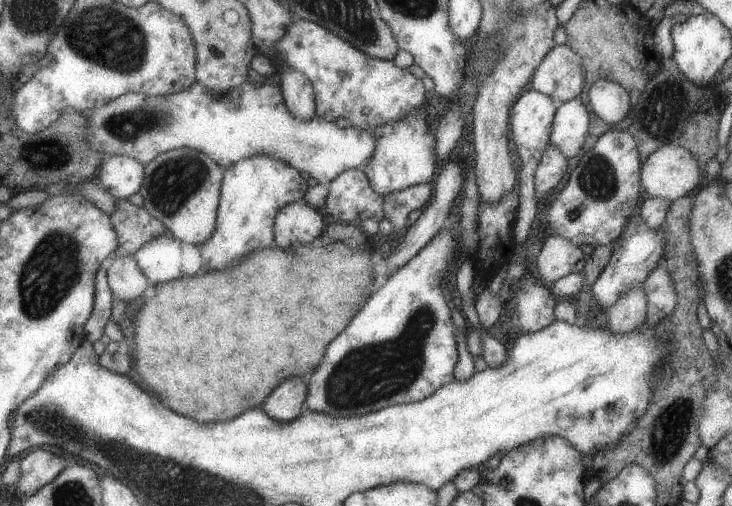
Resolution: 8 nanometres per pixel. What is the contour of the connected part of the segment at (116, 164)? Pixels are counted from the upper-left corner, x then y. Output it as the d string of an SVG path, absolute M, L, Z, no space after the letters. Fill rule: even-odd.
M112 155L99 170L97 180L117 199L128 199L142 190L146 166L127 155Z

